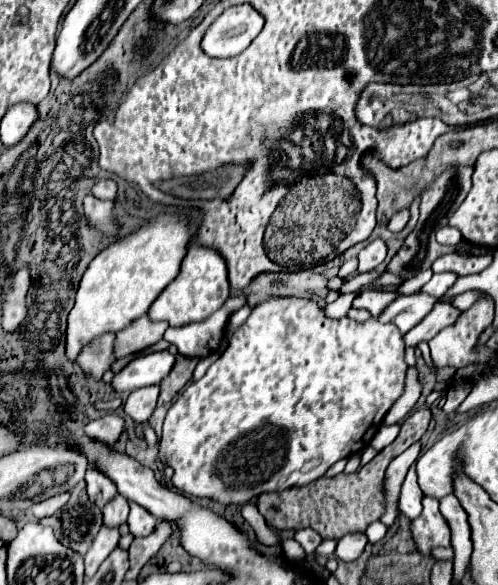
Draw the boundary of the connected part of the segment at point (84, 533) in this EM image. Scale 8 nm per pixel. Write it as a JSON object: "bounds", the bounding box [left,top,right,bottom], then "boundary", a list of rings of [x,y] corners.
{"bounds":[41,482,103,554],"boundary":[[[79,482],[71,490],[71,498],[65,508],[43,518],[41,522],[55,530],[55,536],[61,544],[85,554],[93,544],[93,536],[97,536],[97,528],[103,524],[103,514],[101,508],[87,498],[85,482]]]}

